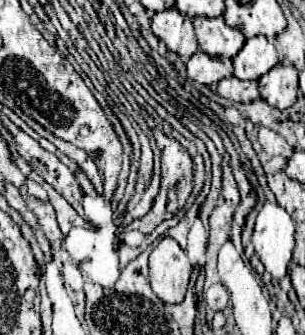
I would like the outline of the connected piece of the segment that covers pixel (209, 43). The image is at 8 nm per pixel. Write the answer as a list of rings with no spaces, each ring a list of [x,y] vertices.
[[[222,16],[194,18],[194,30],[200,50],[216,58],[234,58],[246,42],[244,34],[238,28],[226,26]]]

